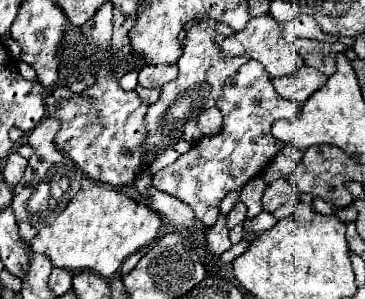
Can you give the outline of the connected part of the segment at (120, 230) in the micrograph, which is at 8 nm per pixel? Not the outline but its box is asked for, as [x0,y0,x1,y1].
[30,179,160,277]

